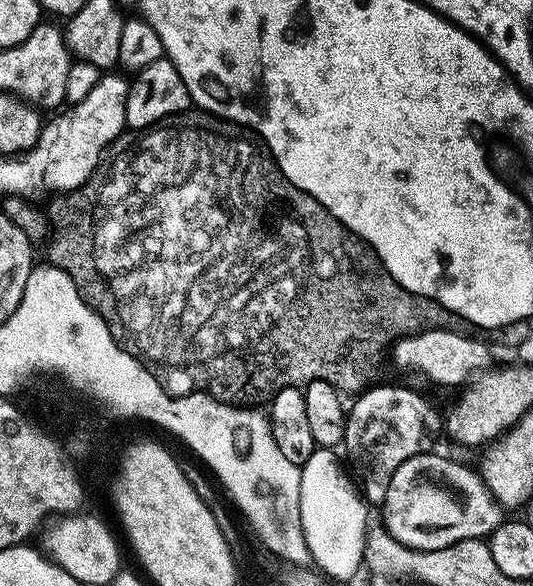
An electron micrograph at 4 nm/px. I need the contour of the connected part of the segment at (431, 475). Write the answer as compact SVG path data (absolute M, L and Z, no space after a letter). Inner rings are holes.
M431 450L401 462L389 478L389 491L381 505L382 525L410 548L441 550L462 540L482 540L505 520L505 509L487 489L482 475L455 460L434 456Z

